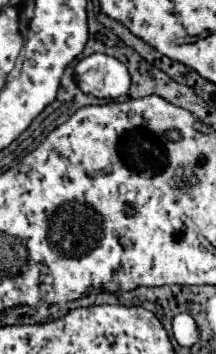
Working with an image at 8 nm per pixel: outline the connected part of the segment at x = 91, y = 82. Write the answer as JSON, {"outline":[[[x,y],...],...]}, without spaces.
{"outline":[[[90,54],[74,68],[74,78],[86,94],[116,100],[130,88],[126,66],[108,54]]]}

